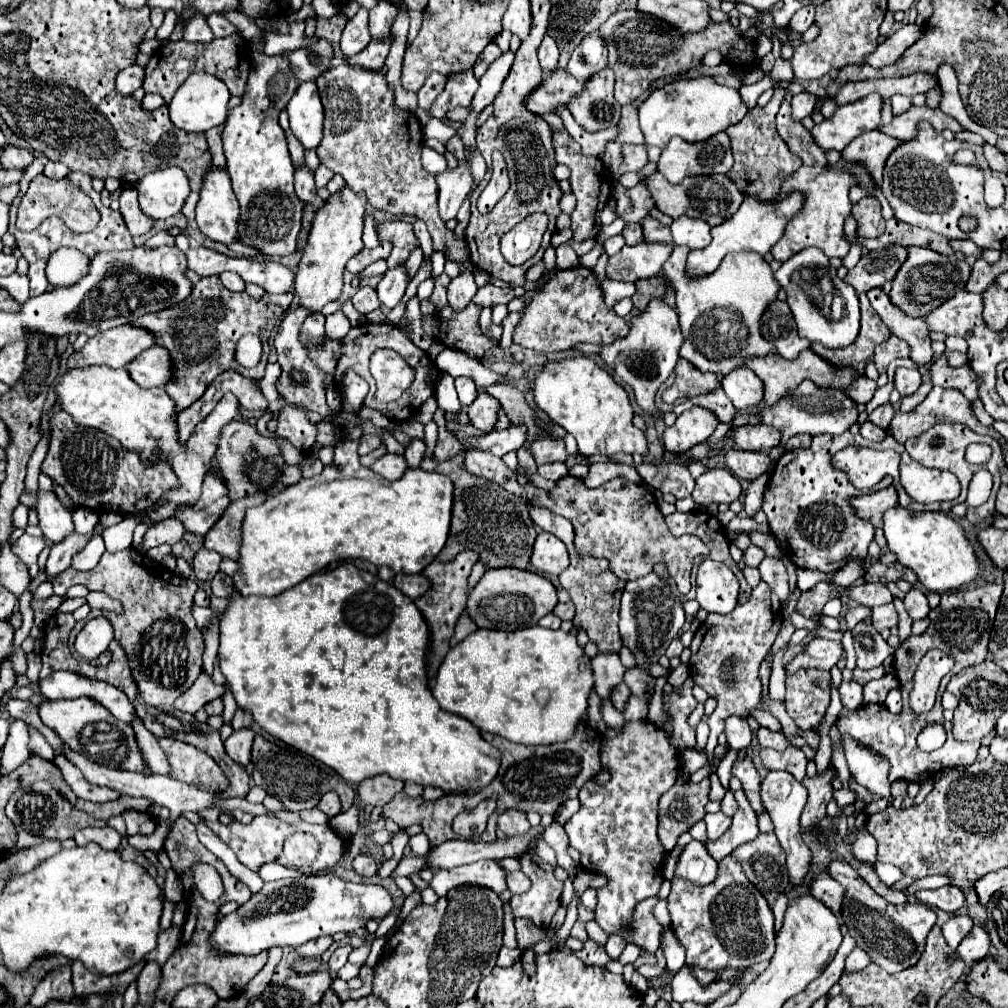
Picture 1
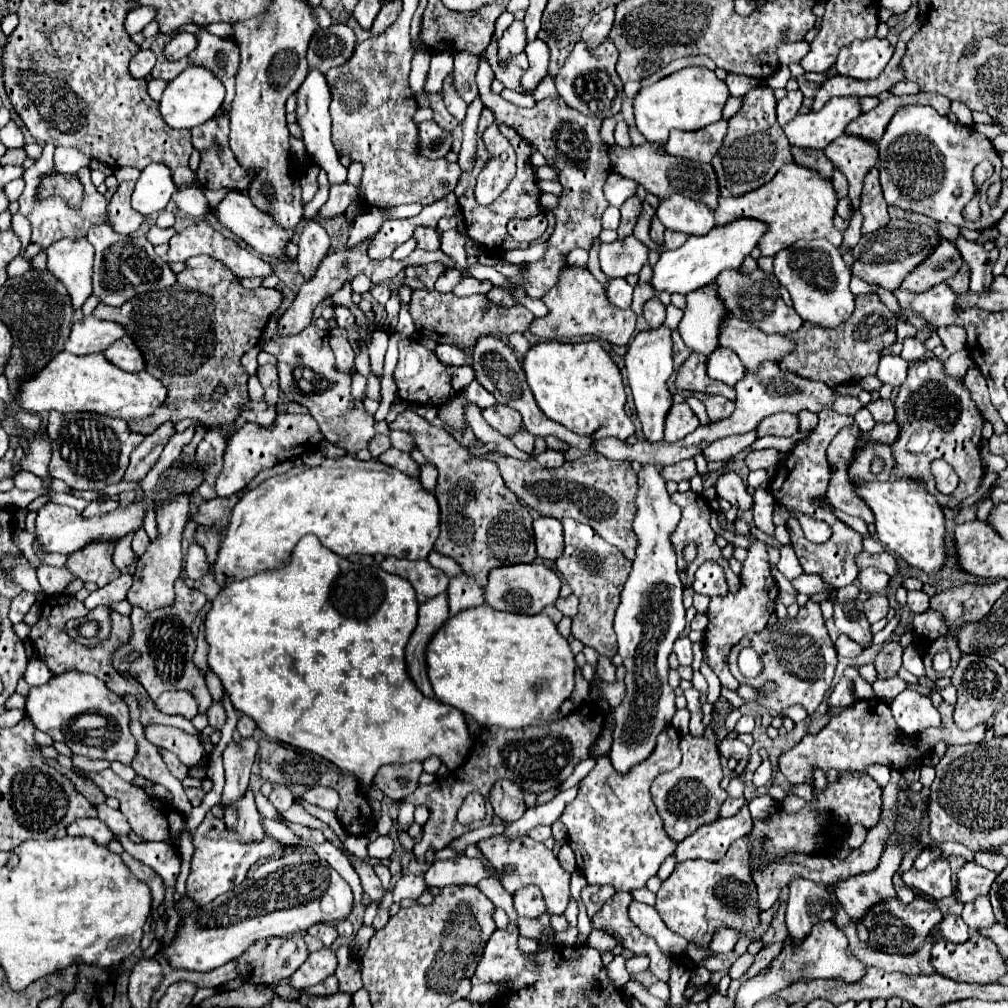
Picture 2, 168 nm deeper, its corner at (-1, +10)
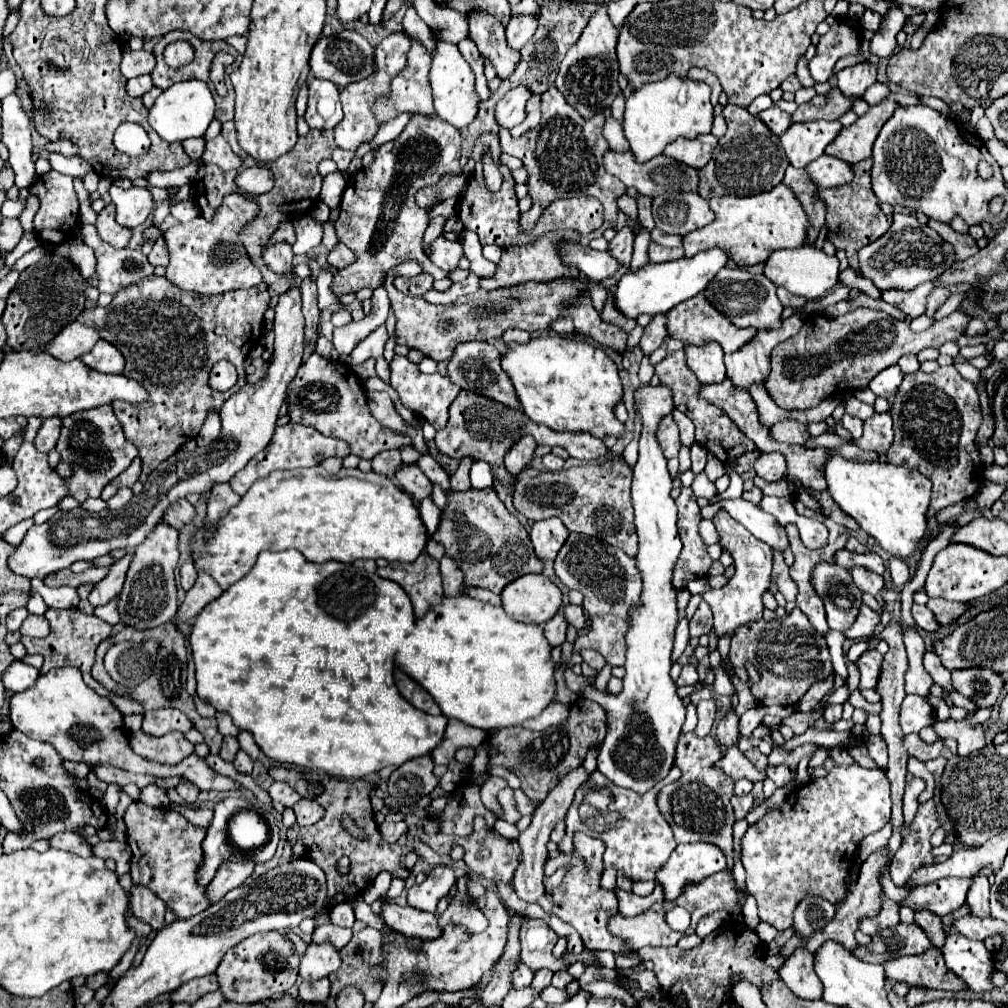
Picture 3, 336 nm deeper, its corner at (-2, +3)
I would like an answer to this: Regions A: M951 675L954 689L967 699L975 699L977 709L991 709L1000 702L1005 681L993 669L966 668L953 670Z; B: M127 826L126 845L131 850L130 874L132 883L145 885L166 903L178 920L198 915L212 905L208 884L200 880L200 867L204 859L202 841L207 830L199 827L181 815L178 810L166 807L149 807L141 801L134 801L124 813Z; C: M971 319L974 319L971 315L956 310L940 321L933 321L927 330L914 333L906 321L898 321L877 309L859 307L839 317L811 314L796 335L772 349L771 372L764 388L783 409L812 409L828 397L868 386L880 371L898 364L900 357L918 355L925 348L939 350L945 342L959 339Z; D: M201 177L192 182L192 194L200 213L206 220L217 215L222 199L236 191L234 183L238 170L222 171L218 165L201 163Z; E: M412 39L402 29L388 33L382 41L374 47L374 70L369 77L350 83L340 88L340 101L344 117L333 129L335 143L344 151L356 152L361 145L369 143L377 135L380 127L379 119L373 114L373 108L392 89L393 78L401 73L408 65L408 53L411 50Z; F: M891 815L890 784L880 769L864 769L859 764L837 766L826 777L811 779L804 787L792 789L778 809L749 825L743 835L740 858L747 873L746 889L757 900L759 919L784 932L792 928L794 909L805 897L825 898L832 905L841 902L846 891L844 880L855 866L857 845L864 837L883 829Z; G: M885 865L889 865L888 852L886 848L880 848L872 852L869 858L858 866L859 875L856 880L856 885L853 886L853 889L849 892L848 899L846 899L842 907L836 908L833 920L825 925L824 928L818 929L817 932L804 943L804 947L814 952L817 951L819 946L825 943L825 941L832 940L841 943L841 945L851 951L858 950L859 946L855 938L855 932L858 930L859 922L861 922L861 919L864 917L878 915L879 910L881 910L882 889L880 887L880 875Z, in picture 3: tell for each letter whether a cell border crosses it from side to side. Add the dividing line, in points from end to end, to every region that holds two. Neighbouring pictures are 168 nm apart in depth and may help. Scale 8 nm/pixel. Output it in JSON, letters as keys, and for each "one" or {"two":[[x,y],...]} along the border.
{"A":"one","B":"one","C":"one","D":"one","E":"one","F":"one","G":"one"}

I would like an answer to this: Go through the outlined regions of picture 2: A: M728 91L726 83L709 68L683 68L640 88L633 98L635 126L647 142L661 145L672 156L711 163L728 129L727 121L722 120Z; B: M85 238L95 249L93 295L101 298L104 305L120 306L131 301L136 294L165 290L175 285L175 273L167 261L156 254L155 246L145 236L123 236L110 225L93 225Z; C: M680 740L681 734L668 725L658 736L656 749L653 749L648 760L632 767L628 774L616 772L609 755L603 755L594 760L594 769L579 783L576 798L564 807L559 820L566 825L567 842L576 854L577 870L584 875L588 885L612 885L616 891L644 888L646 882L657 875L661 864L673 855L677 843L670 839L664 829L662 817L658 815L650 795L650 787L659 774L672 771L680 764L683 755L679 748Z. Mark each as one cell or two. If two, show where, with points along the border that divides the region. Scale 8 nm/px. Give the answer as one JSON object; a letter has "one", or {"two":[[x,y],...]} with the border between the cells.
{"A":{"two":[[721,119],[703,125],[698,129],[682,130],[674,128],[662,145]]},"B":"one","C":"one"}

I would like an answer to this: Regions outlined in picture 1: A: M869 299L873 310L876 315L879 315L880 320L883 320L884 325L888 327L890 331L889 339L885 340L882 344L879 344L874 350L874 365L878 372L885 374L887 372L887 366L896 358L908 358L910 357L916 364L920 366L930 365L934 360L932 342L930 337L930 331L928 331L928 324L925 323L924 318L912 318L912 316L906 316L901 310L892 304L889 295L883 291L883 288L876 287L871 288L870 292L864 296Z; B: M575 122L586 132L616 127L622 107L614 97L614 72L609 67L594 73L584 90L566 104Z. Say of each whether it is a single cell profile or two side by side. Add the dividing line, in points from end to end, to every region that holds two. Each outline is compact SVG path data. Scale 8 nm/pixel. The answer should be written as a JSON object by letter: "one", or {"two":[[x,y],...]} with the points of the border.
{"A":{"two":[[890,335],[897,335],[907,344],[909,355]]},"B":"one"}

